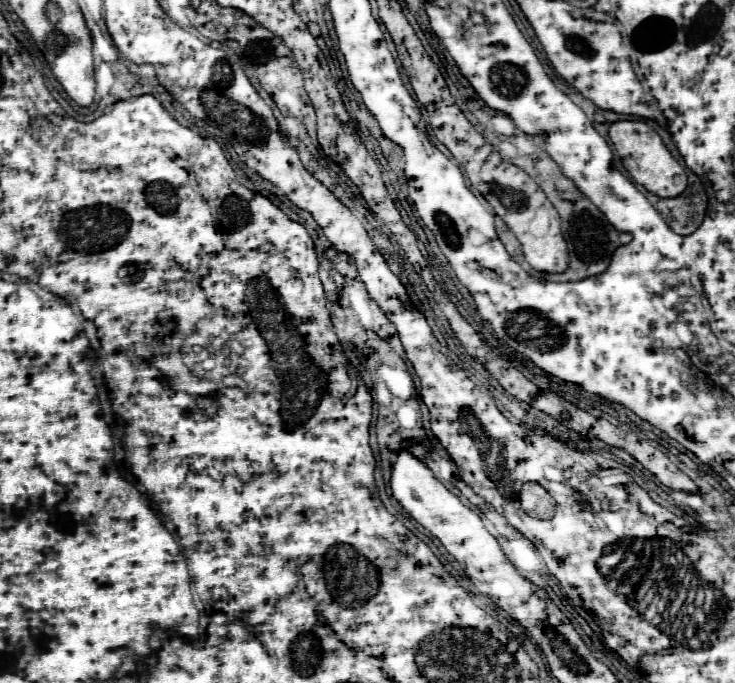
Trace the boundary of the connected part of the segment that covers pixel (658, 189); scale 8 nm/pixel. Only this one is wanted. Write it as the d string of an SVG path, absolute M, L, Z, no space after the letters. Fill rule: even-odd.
M643 120L613 122L609 128L609 138L615 144L617 154L621 156L625 170L631 174L635 182L645 186L649 192L661 198L675 198L687 188L687 174L683 166L671 156L661 136L653 128L649 128Z

